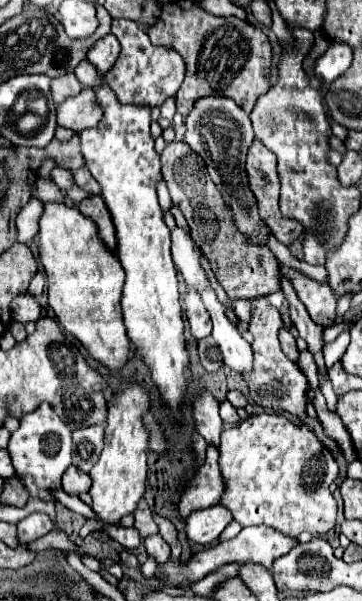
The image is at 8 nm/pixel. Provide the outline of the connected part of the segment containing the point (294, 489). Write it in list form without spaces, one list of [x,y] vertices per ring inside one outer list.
[[[254,413],[242,419],[238,425],[224,429],[222,443],[218,447],[219,465],[226,491],[220,503],[230,509],[234,520],[242,527],[270,525],[280,533],[298,537],[302,531],[312,535],[324,535],[336,525],[336,501],[330,493],[330,483],[338,475],[338,465],[328,449],[316,439],[306,425],[294,425],[276,413]]]

